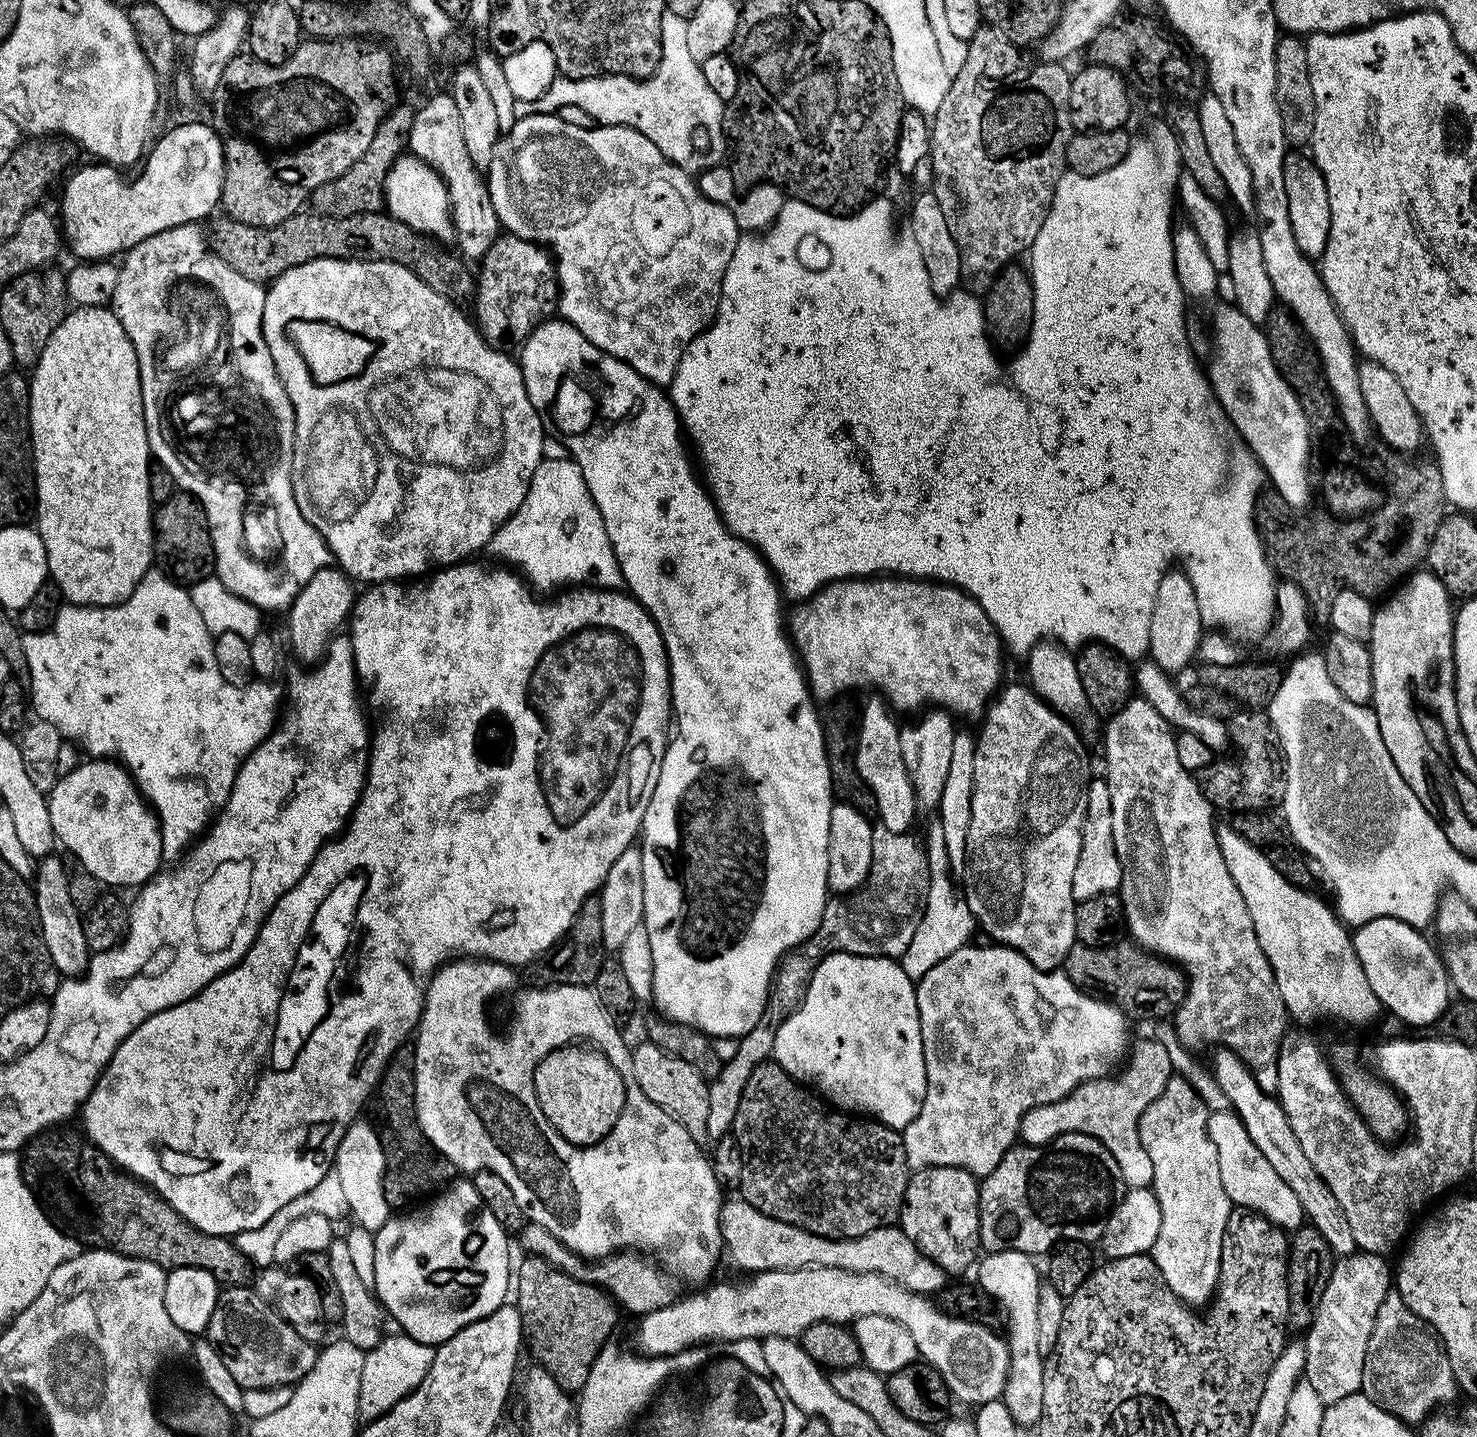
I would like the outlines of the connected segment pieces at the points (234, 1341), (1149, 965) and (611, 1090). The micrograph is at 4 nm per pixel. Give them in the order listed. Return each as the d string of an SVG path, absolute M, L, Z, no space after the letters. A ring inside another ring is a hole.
M228 1286L219 1293L206 1338L222 1354L222 1362L240 1388L295 1386L314 1366L317 1345L290 1326L248 1286Z
M1128 938L1101 948L1077 942L1064 959L1062 971L1076 983L1077 988L1107 998L1125 1016L1137 1016L1140 1020L1152 1020L1155 1016L1171 1017L1188 993L1188 977L1179 964L1165 960L1155 952L1148 952Z
M584 1044L564 1045L551 1051L535 1068L534 1088L550 1124L580 1147L597 1144L605 1137L625 1106L624 1077L600 1049Z

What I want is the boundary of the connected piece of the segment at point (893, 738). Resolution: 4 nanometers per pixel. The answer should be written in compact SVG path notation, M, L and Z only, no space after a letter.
M875 698L858 716L858 735L856 737L856 769L862 774L864 785L868 787L871 799L876 800L876 812L880 815L879 823L886 830L907 832L913 826L912 819L918 816L914 790L902 762L900 745L901 725L891 716L889 705L883 699Z

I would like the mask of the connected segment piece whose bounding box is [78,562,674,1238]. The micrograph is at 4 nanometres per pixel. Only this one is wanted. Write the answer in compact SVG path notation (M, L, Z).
M472 562L445 566L431 578L428 578L433 578L433 580L425 579L423 582L412 582L409 583L412 584L409 588L403 588L405 585L400 582L385 582L371 585L367 590L364 590L368 592L362 593L361 596L359 593L358 599L352 605L350 619L346 624L346 632L352 642L352 661L356 667L356 679L362 685L365 693L367 693L366 691L372 692L366 696L367 703L369 700L376 708L384 707L388 711L388 717L381 722L380 729L377 732L375 729L374 735L371 737L368 773L364 776L364 789L359 802L356 803L355 810L352 811L352 816L339 835L329 840L321 848L320 853L314 857L312 864L306 870L304 877L288 892L284 892L282 898L278 898L278 902L268 912L268 919L260 927L256 941L252 943L250 950L241 958L240 963L235 968L230 968L227 972L222 973L214 982L207 984L198 995L191 996L190 999L178 1006L170 1006L166 1010L146 1018L146 1022L142 1022L142 1026L135 1028L120 1043L111 1062L106 1065L96 1080L92 1093L86 1097L79 1109L79 1119L84 1119L85 1133L83 1132L83 1135L90 1141L91 1147L97 1149L100 1155L108 1157L117 1169L136 1177L137 1180L148 1185L152 1191L157 1192L166 1203L174 1206L174 1210L178 1210L178 1214L182 1214L182 1218L186 1218L186 1222L190 1222L195 1228L211 1236L234 1238L239 1232L262 1227L264 1223L270 1221L270 1218L273 1218L282 1206L299 1195L306 1194L308 1190L317 1186L318 1182L321 1182L328 1172L333 1171L333 1157L336 1155L336 1147L342 1138L342 1134L346 1134L349 1126L359 1117L356 1115L359 1114L360 1107L367 1100L369 1103L376 1085L380 1082L380 1076L388 1067L392 1056L407 1041L404 1039L407 1036L409 1039L410 1034L415 1033L416 1025L420 1023L420 1015L424 1012L424 994L428 991L428 981L436 973L436 969L444 967L445 964L457 958L479 958L509 966L531 965L537 956L543 956L553 944L558 943L564 937L566 930L574 922L582 902L586 902L588 896L599 893L600 889L604 887L604 879L606 874L610 874L610 866L614 866L614 861L618 859L618 854L622 854L622 850L633 847L637 843L644 827L646 806L650 806L650 798L654 798L654 786L658 786L658 774L662 770L662 758L664 751L668 748L670 725L674 720L668 655L664 649L664 637L660 635L658 626L652 620L652 615L627 591L609 590L599 586L576 586L571 590L561 591L557 595L561 595L557 600L544 598L532 600L533 593L531 591L528 591L529 593L524 592L524 588L526 589L525 581L515 571L504 566L483 568L480 564L468 563Z

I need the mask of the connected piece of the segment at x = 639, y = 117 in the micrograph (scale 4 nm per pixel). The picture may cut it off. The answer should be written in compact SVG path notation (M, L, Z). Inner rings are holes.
M665 11L660 63L647 78L600 76L571 80L557 75L552 85L537 100L531 101L531 111L555 113L562 106L578 106L586 110L597 125L622 124L638 130L646 134L658 150L662 150L664 157L691 176L721 165L723 156L724 159L726 156L726 104L718 98L718 94L714 94L714 90L710 90L701 61L690 58L690 50L686 46L687 29L687 19Z

